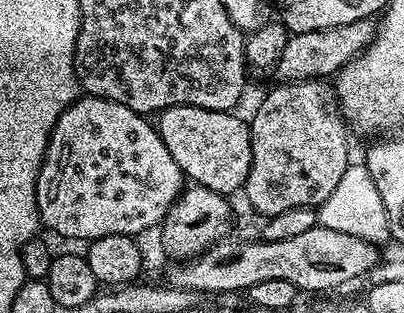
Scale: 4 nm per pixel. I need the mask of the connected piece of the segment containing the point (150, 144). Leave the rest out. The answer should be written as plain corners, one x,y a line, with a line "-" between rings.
88,95
76,100
59,115
53,126
53,134
47,143
47,149
43,155
35,183
35,201
39,211
39,222
44,229
48,228
49,231
56,232
57,235
64,236
67,240
90,242
97,238
105,238
109,234
138,237
139,232
145,231
146,228
151,228
154,224
155,227
162,225
165,214
171,209
175,199
183,193
185,177
181,166
177,166
177,162
173,162
173,154
169,154
169,150
165,150
165,142
159,136
158,127
152,121
150,124
147,120
150,119
146,115
129,110
129,106
121,106
112,100
103,100
100,96

